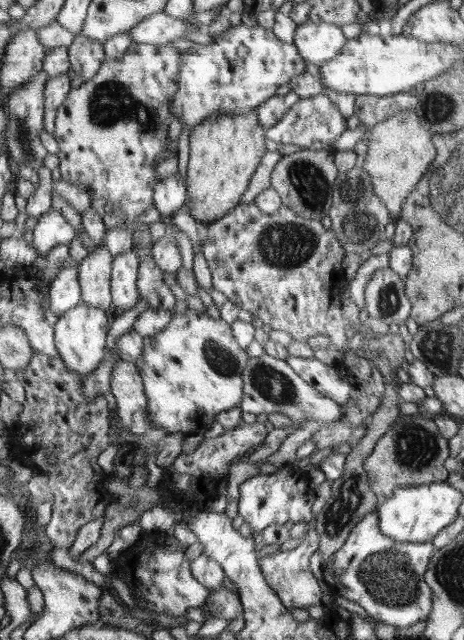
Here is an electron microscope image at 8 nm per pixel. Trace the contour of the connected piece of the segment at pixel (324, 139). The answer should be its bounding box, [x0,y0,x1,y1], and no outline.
[267,93,346,149]

